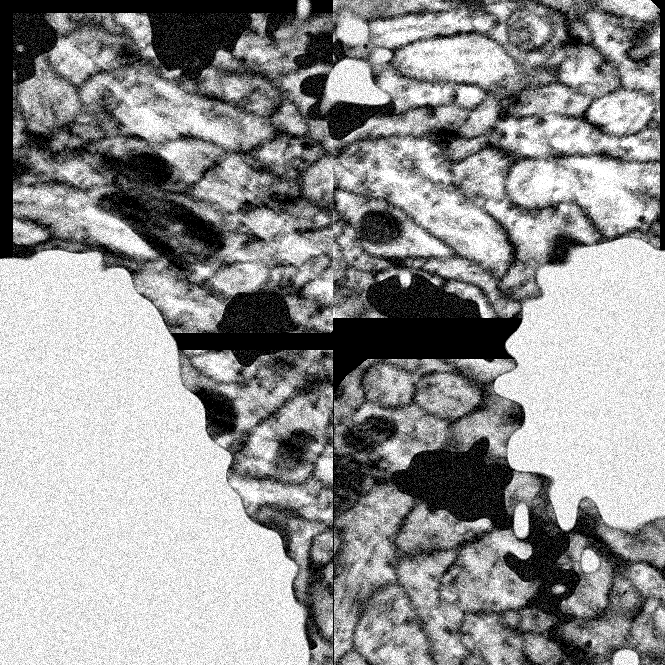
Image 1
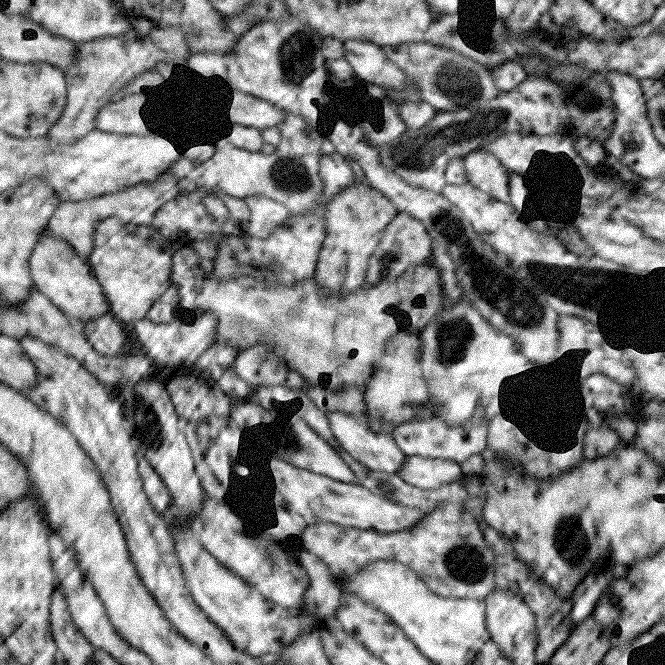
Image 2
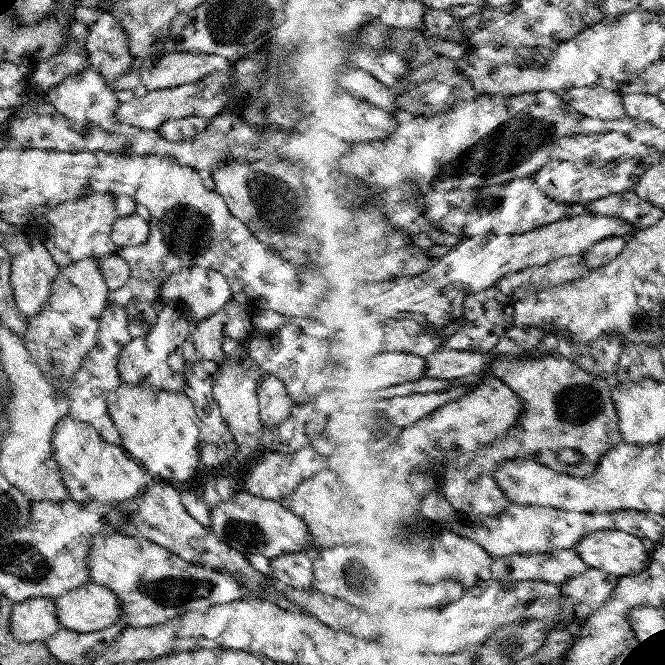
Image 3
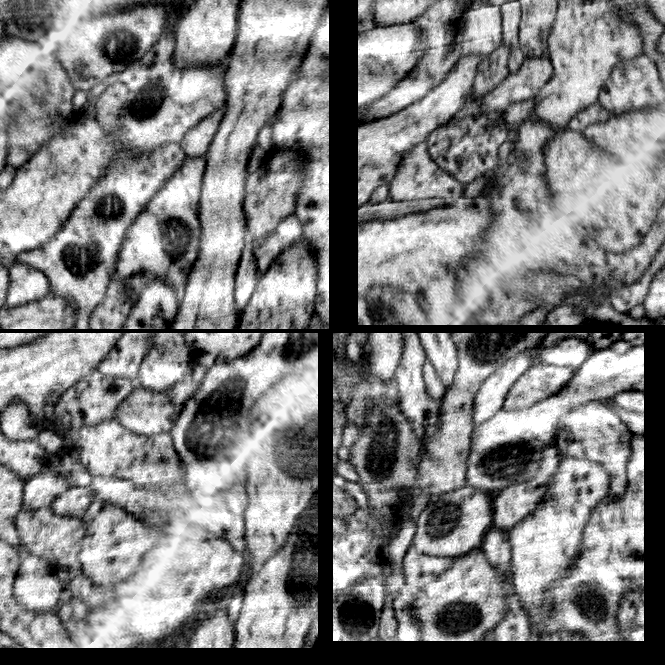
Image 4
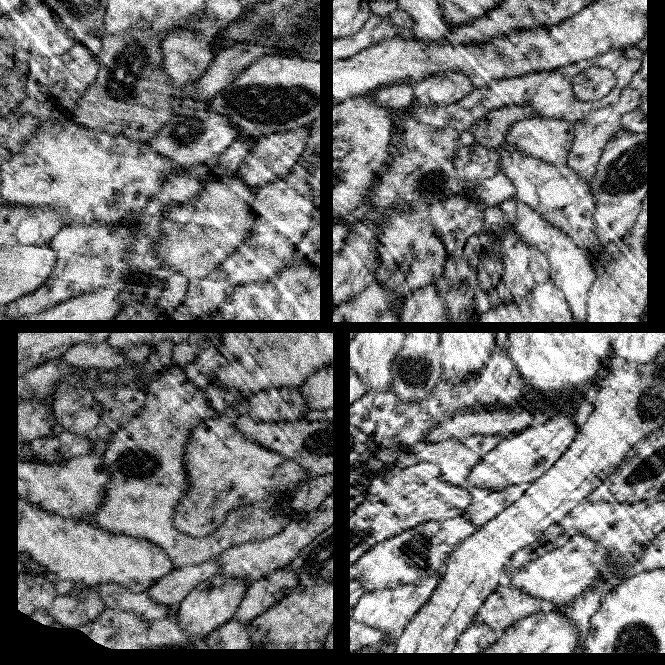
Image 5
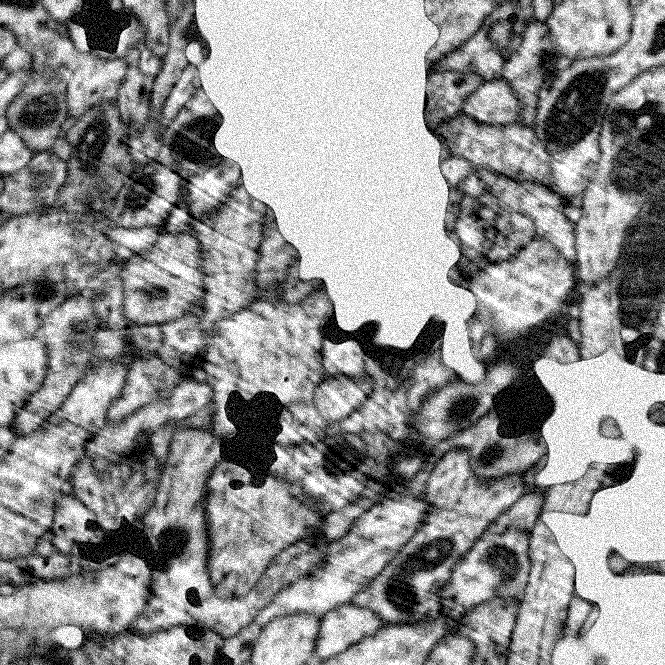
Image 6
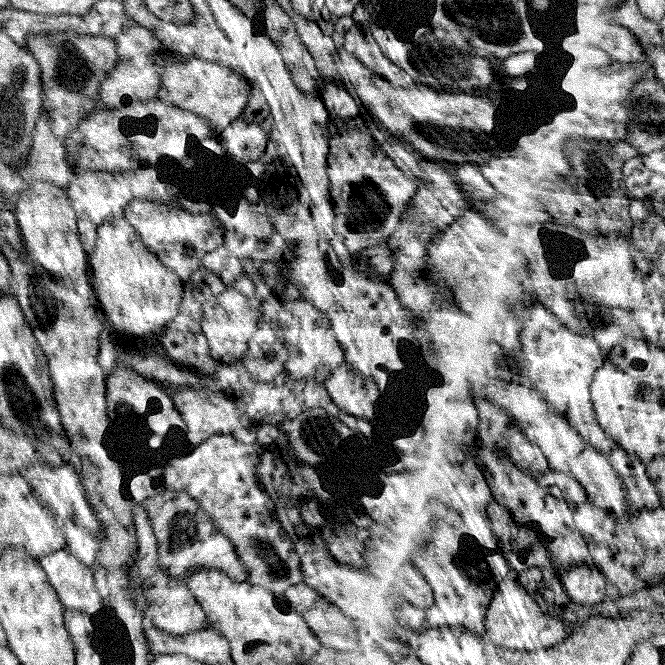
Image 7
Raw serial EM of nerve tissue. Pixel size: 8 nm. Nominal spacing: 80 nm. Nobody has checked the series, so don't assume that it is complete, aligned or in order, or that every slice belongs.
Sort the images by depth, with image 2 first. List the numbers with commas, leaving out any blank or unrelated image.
2, 1, 3, 7, 5, 6, 4

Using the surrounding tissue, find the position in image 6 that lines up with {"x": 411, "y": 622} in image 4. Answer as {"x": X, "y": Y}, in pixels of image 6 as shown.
{"x": 101, "y": 292}

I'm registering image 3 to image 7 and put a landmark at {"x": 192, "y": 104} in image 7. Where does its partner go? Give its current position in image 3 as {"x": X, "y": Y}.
{"x": 75, "y": 248}

